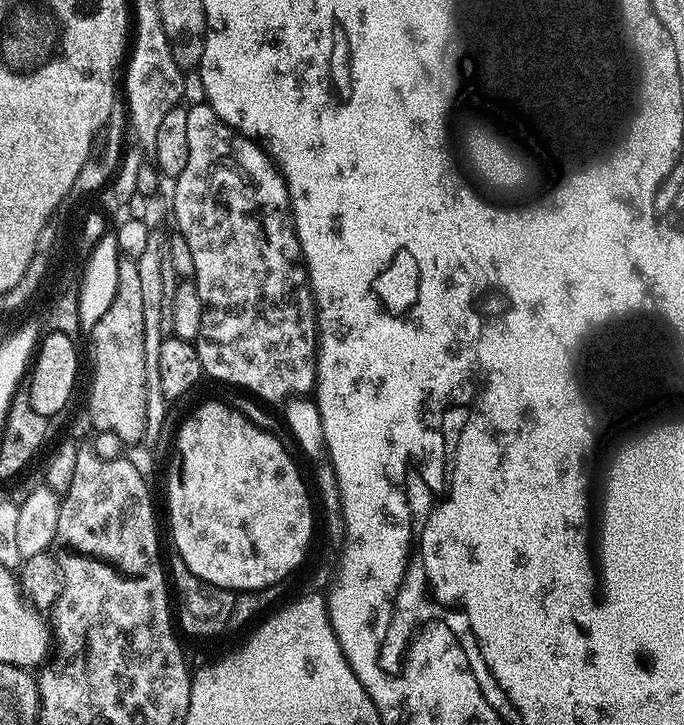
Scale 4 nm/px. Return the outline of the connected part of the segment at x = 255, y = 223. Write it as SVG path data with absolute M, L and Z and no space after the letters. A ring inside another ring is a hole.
M206 102L191 105L186 114L186 135L190 141L190 154L182 174L174 181L172 187L172 212L176 215L179 235L186 238L190 246L190 255L194 257L194 283L198 290L198 298L204 303L202 314L202 330L198 330L198 338L194 341L198 350L198 358L204 367L204 376L213 376L224 384L233 384L236 388L245 388L253 392L260 400L268 404L279 405L293 398L304 398L316 387L316 299L312 296L312 287L308 284L308 266L298 242L296 224L292 220L292 204L288 201L288 187L284 185L284 177L279 168L272 163L271 156L264 151L255 140L250 140L240 132L235 132Z

